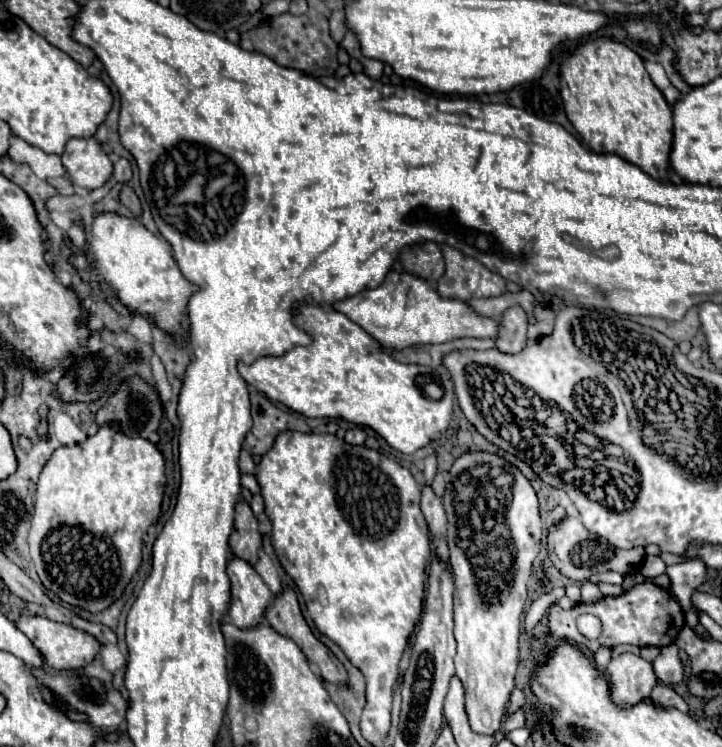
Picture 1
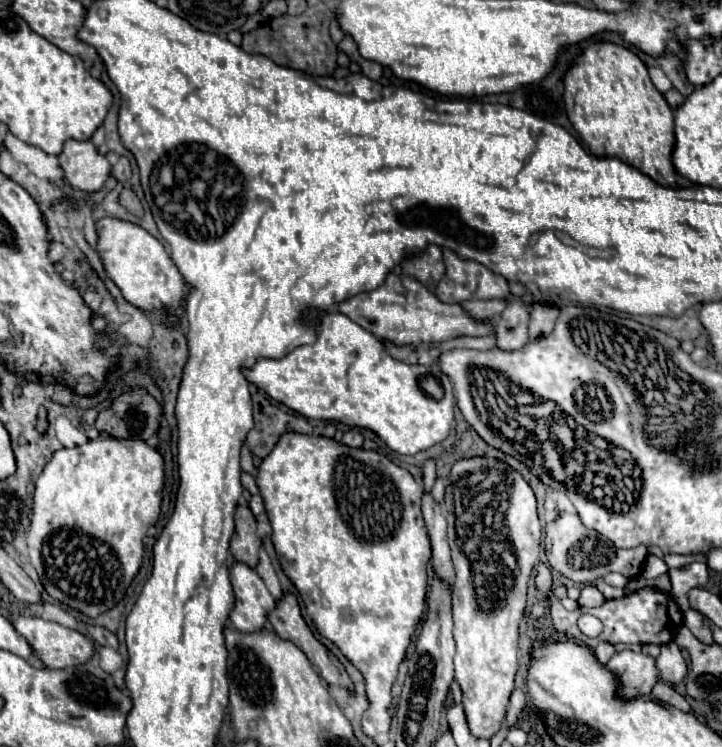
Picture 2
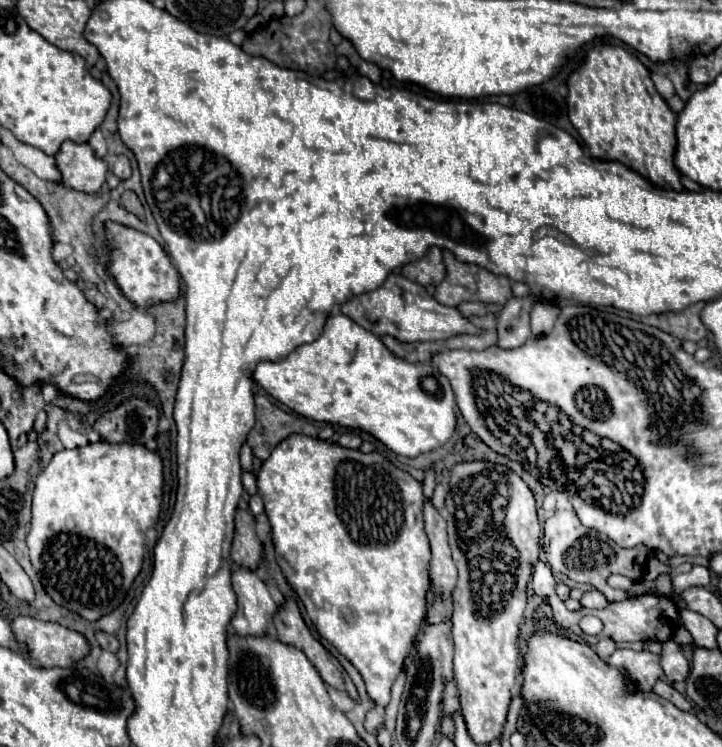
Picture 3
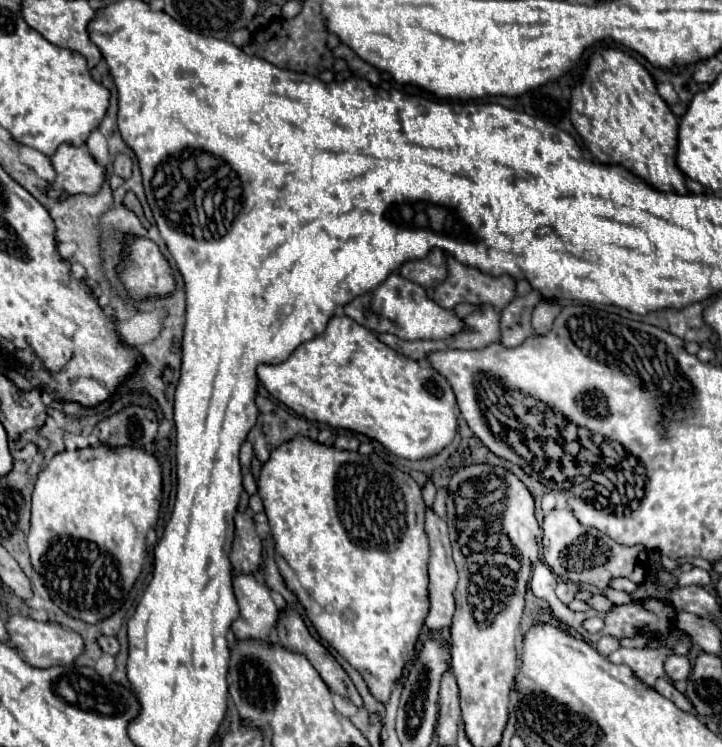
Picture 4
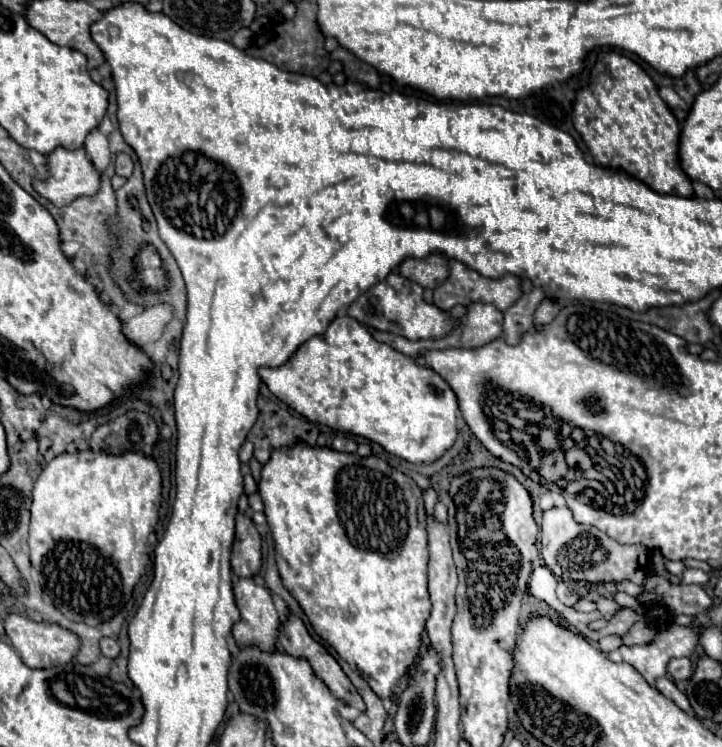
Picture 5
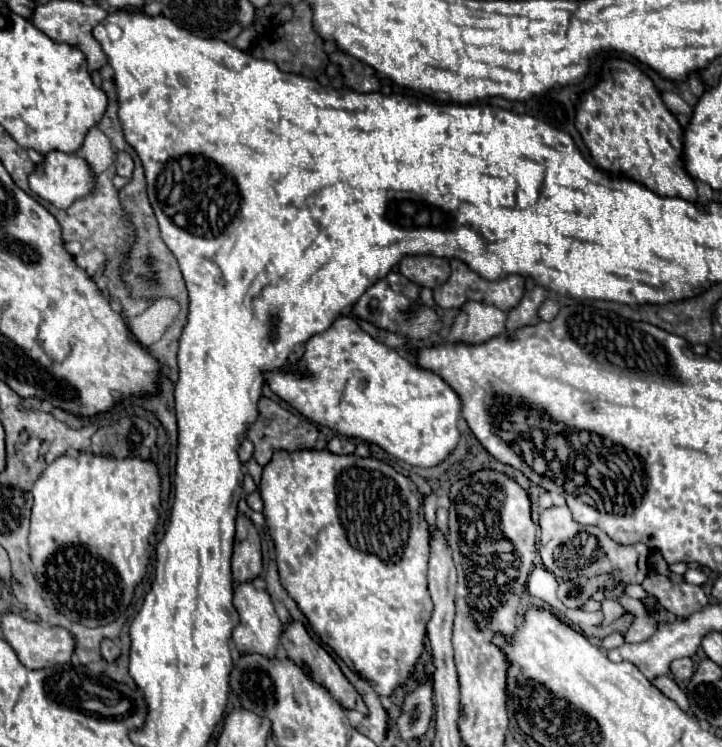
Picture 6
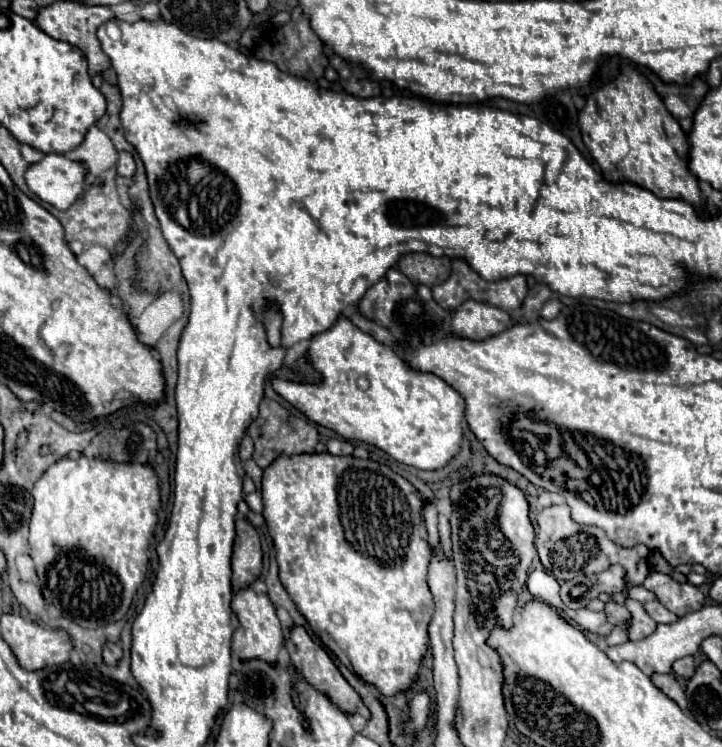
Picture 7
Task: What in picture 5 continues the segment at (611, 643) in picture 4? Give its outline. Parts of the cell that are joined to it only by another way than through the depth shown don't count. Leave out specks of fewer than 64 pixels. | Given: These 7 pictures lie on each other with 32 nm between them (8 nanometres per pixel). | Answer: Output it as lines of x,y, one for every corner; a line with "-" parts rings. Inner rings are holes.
604,636
604,638
598,642
598,646
600,646
600,650
602,650
604,654
608,654
608,652
616,650
618,646
622,646
622,640
620,640
618,636

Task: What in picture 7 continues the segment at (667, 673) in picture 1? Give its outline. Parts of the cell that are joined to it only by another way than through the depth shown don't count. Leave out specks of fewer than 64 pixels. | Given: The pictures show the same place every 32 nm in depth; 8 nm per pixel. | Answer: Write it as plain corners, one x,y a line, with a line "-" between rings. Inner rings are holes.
686,656
686,658
680,658
672,664
672,672
676,678
690,678
694,674
694,658
692,656

